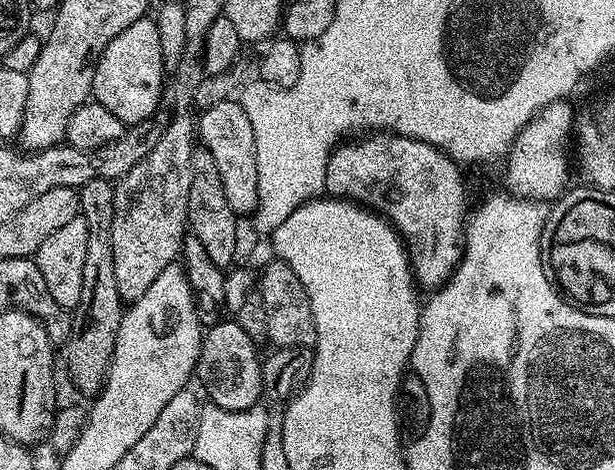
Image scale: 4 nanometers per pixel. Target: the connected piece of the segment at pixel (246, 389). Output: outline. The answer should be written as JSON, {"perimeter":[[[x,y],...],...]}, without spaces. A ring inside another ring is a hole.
{"perimeter":[[[221,319],[203,334],[196,364],[195,380],[204,384],[207,400],[226,411],[245,412],[261,400],[262,353],[256,350],[258,341],[251,338],[235,319]]]}

